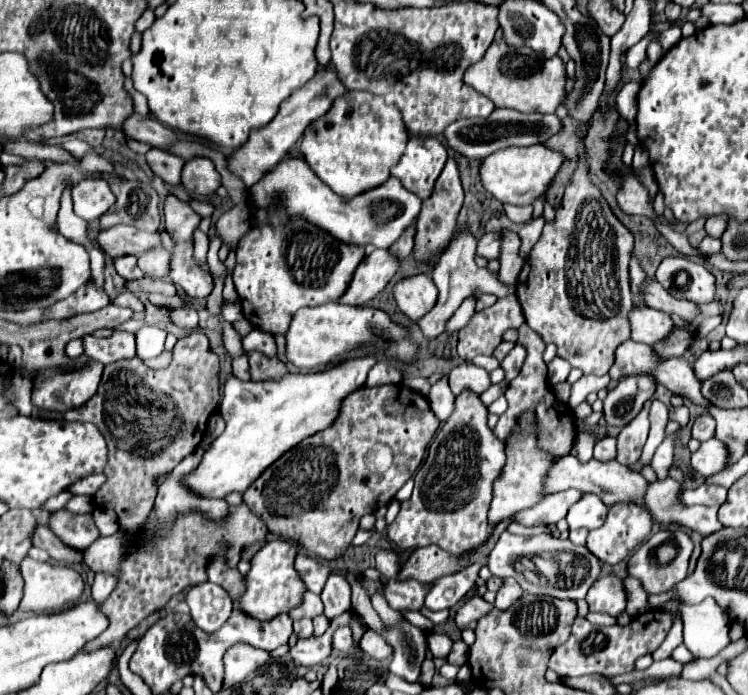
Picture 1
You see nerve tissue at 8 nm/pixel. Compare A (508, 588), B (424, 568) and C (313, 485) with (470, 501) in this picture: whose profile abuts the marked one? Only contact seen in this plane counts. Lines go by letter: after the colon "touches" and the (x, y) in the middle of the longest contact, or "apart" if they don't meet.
A: apart
B: touches (447, 550)
C: touches (426, 450)

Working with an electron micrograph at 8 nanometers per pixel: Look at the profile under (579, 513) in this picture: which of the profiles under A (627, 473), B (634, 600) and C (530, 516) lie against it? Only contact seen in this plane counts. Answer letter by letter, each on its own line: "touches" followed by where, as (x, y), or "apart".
A: touches (599, 497)
B: apart
C: touches (573, 504)

